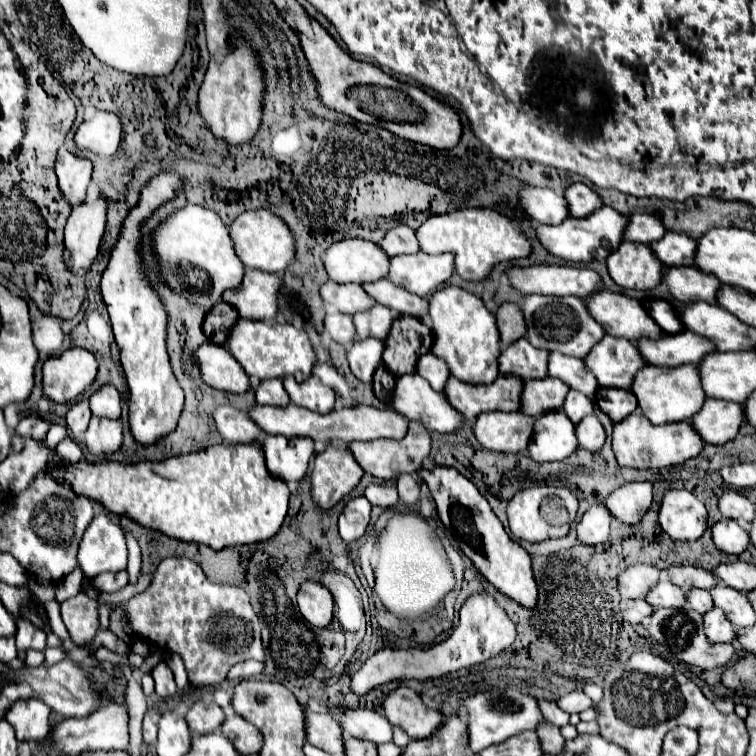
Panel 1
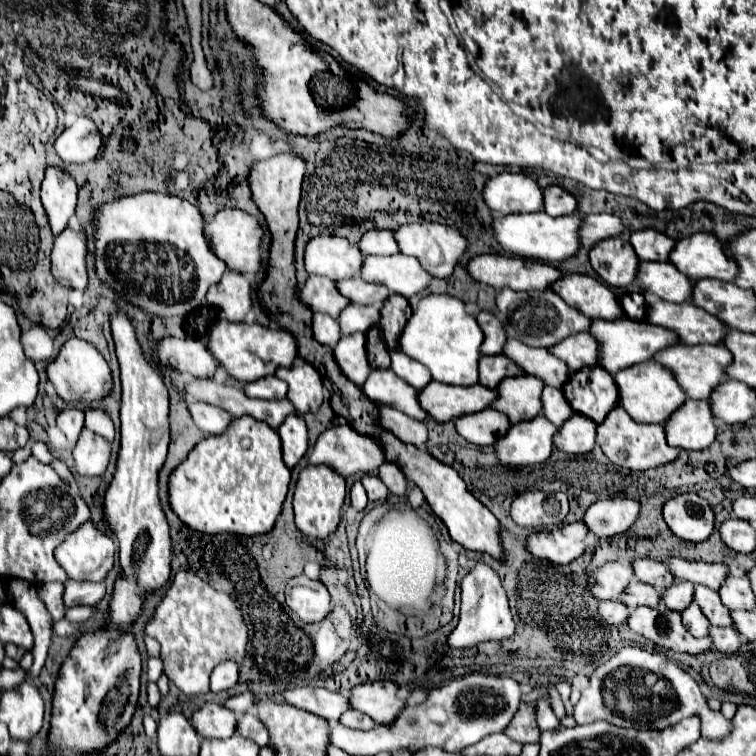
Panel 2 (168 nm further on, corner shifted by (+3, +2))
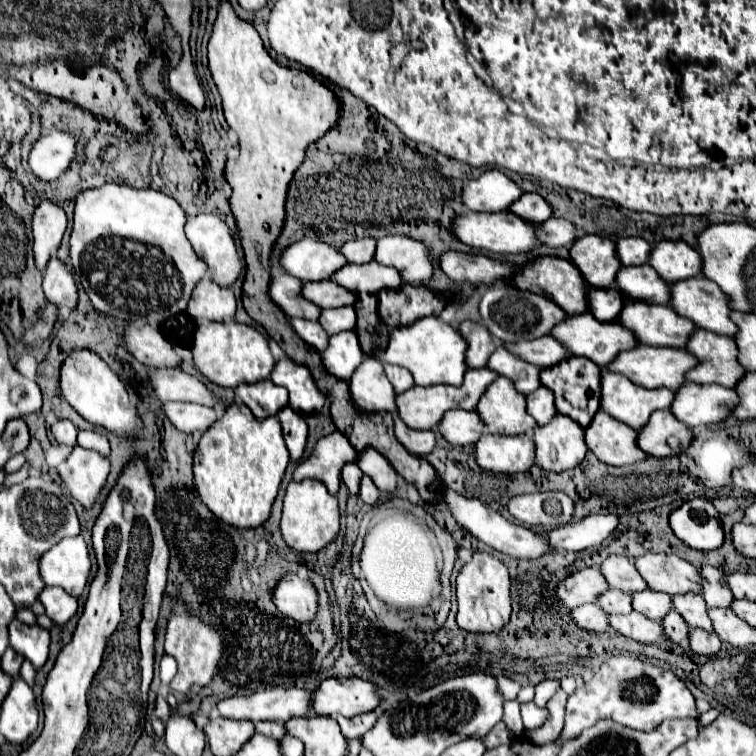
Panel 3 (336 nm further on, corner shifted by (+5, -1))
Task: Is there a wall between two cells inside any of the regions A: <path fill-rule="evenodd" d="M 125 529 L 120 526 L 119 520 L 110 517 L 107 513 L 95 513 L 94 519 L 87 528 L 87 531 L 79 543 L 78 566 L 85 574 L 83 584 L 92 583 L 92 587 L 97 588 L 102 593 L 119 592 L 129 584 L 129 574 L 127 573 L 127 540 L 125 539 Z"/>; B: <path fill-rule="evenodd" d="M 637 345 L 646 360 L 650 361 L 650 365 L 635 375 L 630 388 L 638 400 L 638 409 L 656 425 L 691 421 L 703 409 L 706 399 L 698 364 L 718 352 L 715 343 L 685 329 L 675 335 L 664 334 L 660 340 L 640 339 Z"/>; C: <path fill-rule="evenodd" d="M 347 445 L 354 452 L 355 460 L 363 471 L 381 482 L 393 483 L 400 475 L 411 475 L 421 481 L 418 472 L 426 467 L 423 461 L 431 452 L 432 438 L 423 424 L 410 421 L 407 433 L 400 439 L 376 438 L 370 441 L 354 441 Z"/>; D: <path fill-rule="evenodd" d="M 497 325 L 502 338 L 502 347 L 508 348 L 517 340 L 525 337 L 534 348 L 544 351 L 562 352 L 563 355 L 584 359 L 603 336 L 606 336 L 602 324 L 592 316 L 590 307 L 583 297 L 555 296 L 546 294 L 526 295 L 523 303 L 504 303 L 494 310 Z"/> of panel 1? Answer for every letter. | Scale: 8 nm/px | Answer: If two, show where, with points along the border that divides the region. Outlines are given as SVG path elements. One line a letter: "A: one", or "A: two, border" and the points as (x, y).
A: two, border (125, 570), (103, 571), (91, 578), (87, 578)
B: two, border (650, 365), (676, 366), (687, 362), (697, 365)
C: one
D: two, border (520, 305), (526, 321), (524, 336)

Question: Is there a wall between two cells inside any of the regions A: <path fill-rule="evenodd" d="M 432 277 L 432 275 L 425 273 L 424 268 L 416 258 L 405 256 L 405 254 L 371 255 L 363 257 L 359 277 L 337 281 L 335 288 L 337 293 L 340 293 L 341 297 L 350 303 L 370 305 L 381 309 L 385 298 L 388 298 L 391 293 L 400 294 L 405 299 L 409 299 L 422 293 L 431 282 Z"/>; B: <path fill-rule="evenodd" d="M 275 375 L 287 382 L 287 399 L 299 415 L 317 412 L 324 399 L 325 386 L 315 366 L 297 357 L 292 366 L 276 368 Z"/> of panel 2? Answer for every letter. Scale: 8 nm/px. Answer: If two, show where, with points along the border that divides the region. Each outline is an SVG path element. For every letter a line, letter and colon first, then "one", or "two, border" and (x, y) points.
A: two, border (359, 277), (366, 281), (382, 284), (390, 293)
B: one

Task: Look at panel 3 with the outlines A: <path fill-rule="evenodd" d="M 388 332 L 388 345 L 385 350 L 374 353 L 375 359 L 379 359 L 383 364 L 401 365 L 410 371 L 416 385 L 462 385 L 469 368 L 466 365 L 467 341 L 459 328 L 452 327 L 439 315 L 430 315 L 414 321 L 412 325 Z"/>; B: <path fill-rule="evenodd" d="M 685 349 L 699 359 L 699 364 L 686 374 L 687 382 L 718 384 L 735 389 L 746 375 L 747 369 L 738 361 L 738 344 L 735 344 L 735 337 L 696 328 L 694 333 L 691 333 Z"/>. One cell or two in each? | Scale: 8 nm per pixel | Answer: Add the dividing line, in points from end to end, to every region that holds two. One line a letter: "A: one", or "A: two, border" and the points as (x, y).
A: one
B: one

